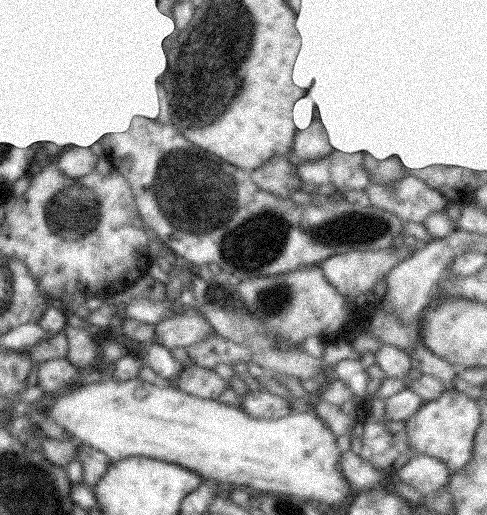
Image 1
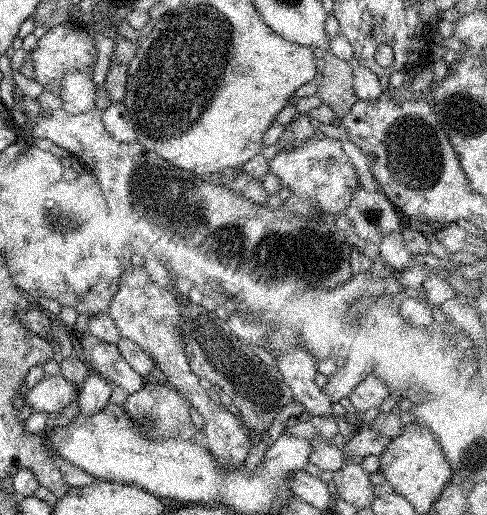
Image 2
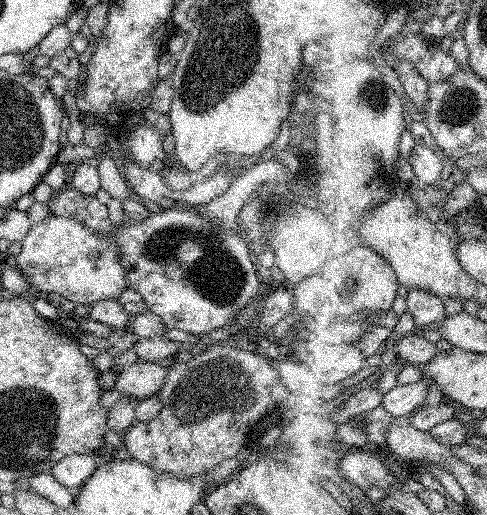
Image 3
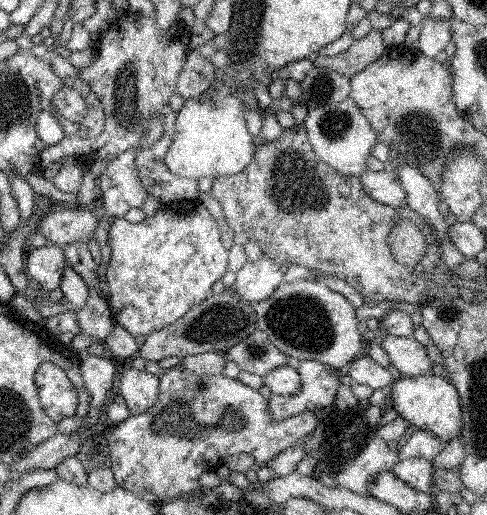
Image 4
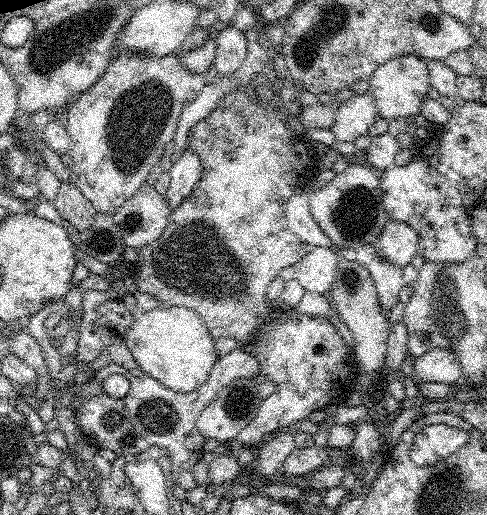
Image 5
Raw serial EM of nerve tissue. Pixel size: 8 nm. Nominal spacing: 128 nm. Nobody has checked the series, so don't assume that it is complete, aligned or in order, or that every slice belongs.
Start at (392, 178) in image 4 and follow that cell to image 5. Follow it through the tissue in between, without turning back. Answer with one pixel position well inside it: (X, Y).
(184, 177)

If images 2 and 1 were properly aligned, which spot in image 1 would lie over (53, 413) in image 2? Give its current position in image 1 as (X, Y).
(75, 396)

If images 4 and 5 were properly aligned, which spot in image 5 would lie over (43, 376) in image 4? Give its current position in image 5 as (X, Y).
(426, 462)

